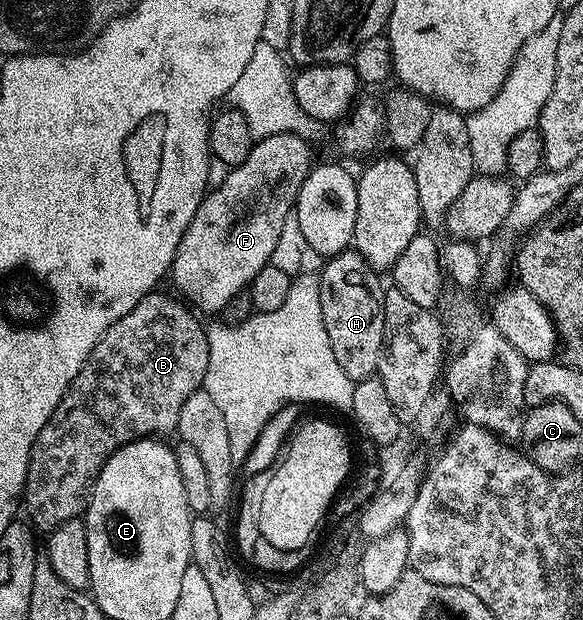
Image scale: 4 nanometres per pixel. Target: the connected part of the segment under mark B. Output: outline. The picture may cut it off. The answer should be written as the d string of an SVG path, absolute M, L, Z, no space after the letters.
M159 294L141 297L136 307L129 309L121 321L114 323L100 337L93 353L89 353L85 365L81 365L77 377L73 377L61 397L53 417L49 417L45 429L37 433L21 500L36 528L50 529L70 519L80 518L88 506L91 487L107 458L118 447L124 447L134 439L167 437L163 435L170 431L172 434L179 426L181 405L189 401L194 391L203 387L209 365L207 327L199 324L200 316L186 302Z

